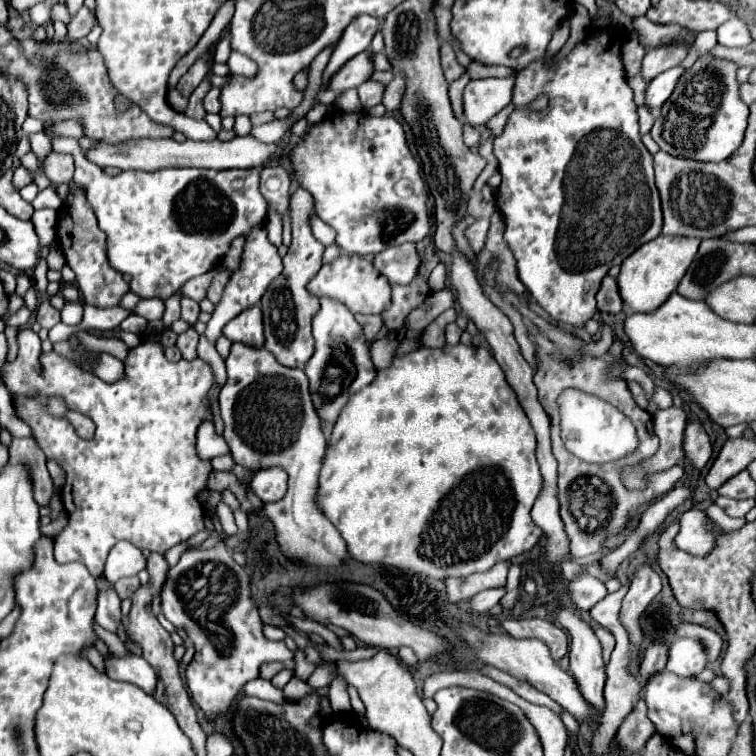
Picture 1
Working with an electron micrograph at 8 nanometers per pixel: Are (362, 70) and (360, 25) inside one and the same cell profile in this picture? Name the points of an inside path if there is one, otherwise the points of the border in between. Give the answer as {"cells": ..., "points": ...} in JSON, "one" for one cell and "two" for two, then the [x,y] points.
{"cells":"two","points":[[325,87],[331,76],[340,70],[340,67],[343,67],[357,54],[370,49]]}

